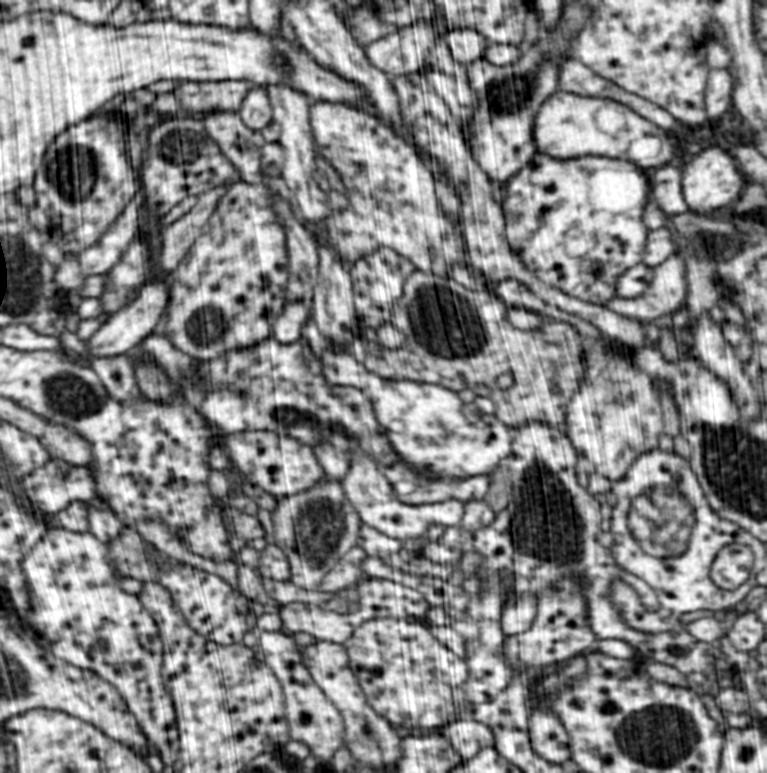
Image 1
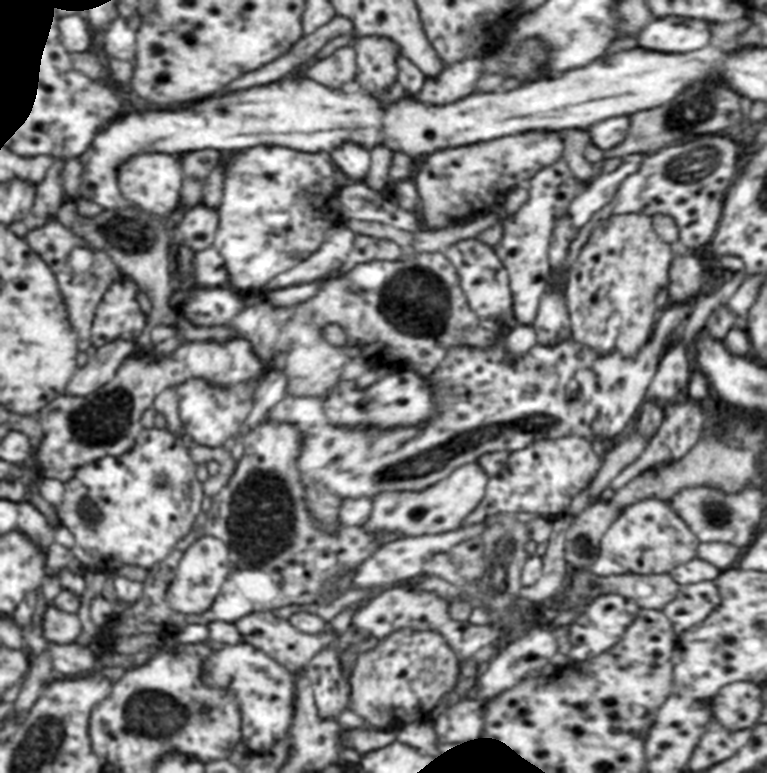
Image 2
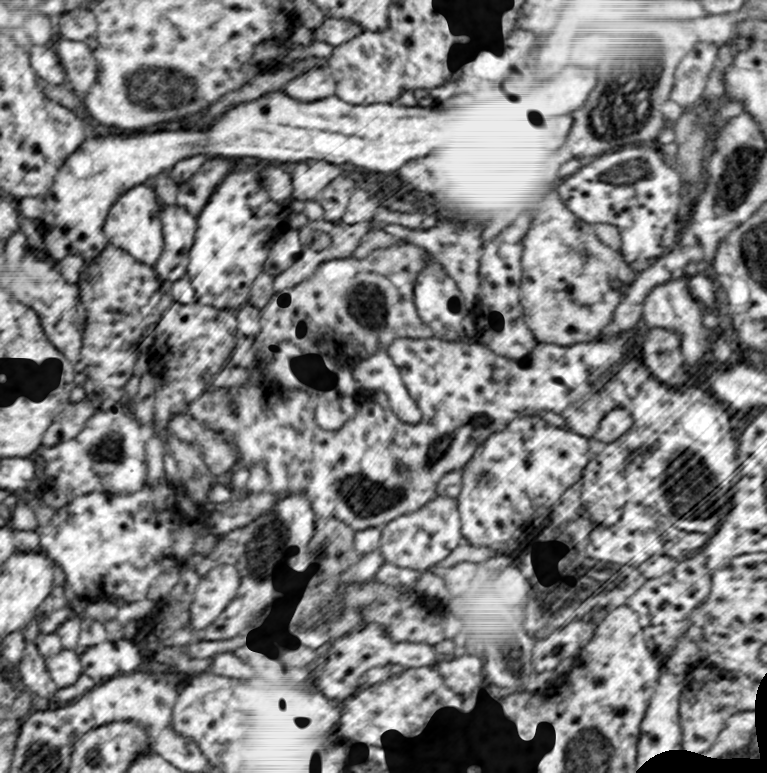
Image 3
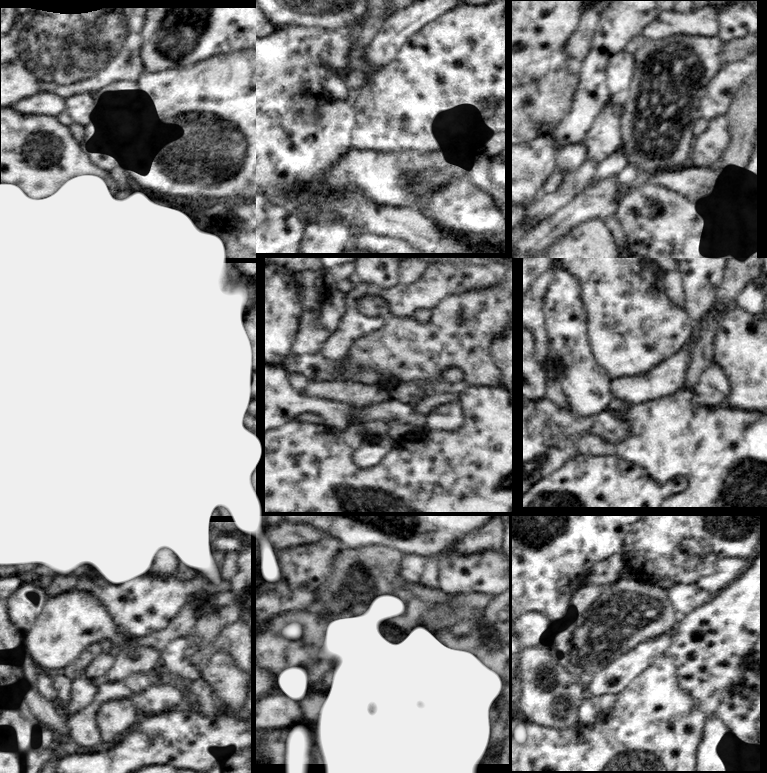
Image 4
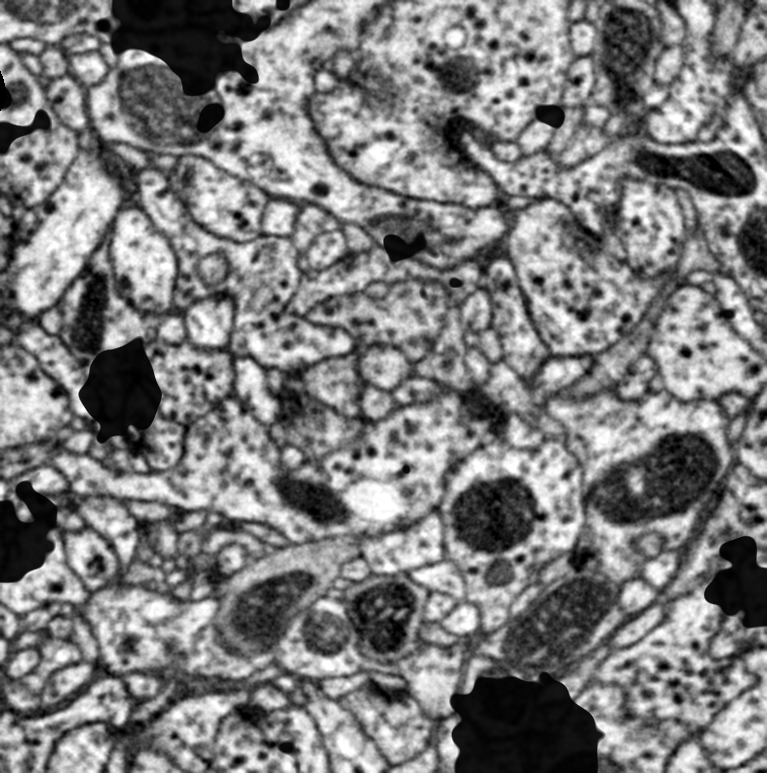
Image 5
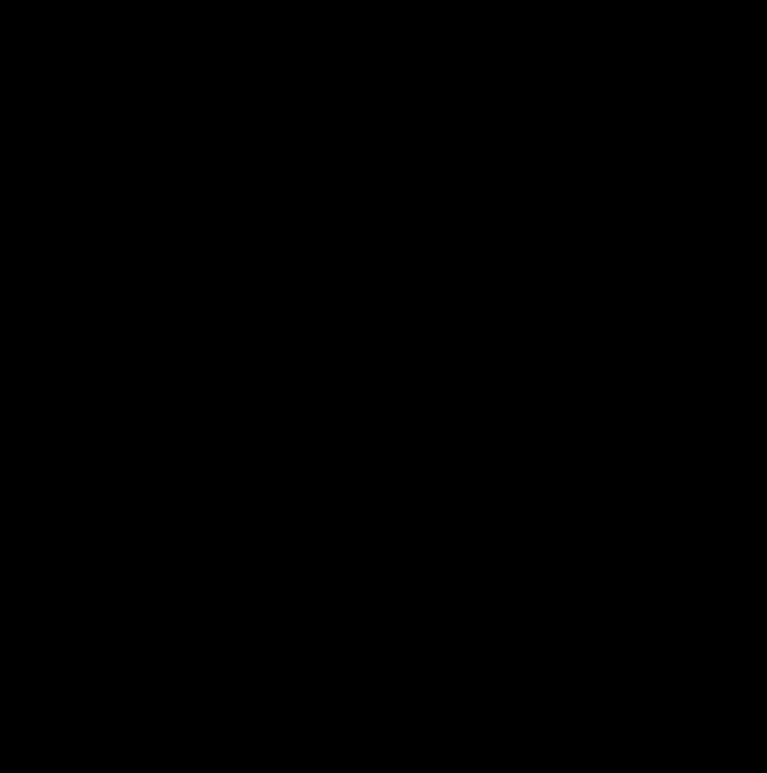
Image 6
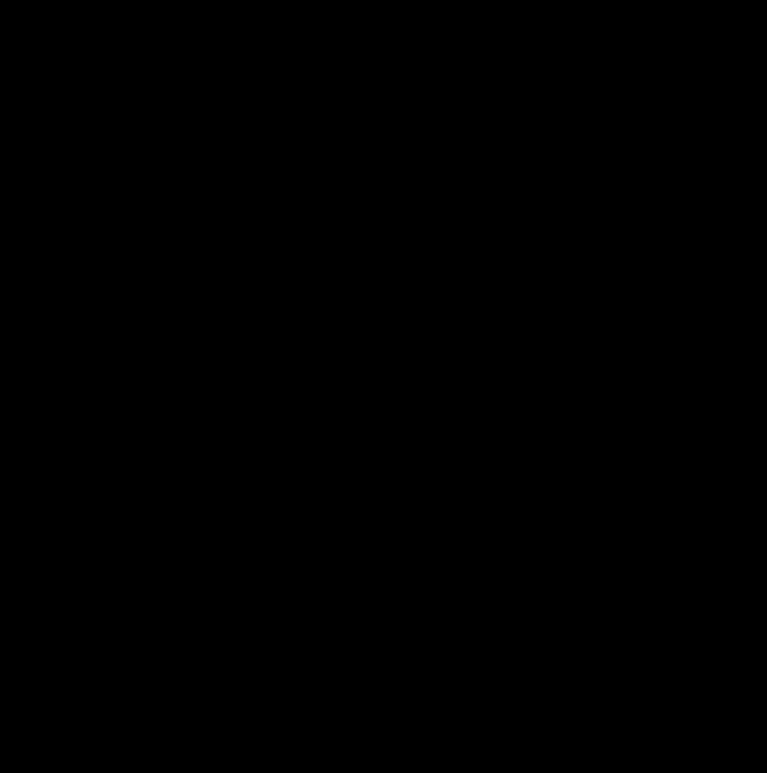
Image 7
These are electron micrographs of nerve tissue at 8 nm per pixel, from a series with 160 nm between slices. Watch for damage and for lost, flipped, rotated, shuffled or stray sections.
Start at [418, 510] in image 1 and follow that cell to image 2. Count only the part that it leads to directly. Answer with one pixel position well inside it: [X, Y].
[440, 509]

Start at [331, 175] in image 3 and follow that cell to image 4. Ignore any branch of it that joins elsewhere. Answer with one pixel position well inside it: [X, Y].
[322, 243]

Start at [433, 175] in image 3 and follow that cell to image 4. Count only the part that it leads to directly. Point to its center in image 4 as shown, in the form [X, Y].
[521, 170]

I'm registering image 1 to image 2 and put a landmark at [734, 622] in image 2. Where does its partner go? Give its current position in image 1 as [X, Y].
[93, 605]

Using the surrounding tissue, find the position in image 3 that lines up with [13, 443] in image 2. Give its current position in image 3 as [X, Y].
[9, 469]

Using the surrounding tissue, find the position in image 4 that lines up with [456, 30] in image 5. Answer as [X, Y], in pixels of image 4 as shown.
[488, 59]

